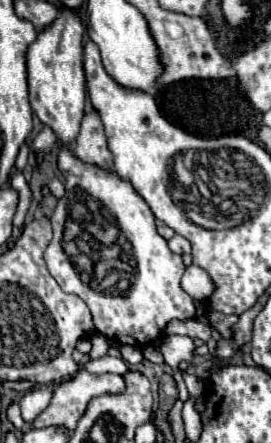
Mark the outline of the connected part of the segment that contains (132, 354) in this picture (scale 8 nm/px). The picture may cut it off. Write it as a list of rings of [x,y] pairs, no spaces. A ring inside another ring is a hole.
[[[122,344],[122,346],[120,346],[120,354],[122,354],[122,358],[124,358],[128,364],[138,364],[138,362],[142,362],[142,358],[144,358],[140,348],[128,346],[128,344]]]

